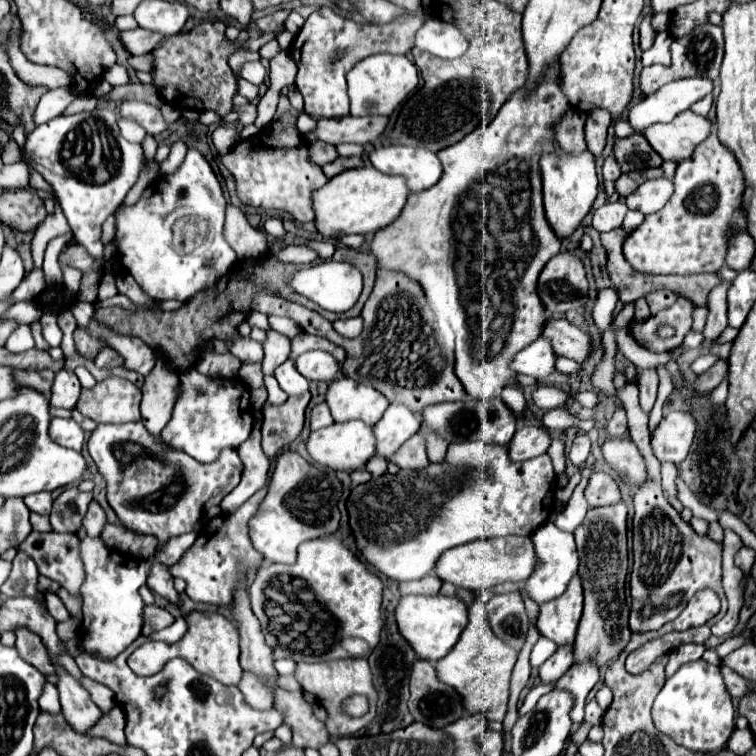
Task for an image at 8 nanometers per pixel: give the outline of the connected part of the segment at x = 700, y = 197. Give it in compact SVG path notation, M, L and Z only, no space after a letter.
M711 132L689 156L677 166L675 172L675 192L671 200L655 214L645 216L641 226L637 226L623 244L623 256L631 264L633 270L645 274L699 274L699 272L717 272L725 266L727 242L733 234L745 232L745 212L741 212L741 192L743 182L741 166L737 166L737 158L733 152L717 140L717 134Z

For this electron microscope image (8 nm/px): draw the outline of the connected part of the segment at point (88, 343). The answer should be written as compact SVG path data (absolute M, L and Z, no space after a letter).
M81 326L75 330L75 344L77 344L77 350L79 350L83 356L87 356L89 360L95 360L97 350L103 350L103 348L105 348L105 342L103 342L103 340L93 338L93 336L89 334L89 330L87 330L87 328L81 328Z

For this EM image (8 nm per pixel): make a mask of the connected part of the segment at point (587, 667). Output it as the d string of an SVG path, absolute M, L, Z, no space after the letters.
M581 662L569 668L569 672L565 672L565 676L561 676L553 690L565 690L573 696L573 708L571 708L571 722L581 724L583 720L583 706L585 706L585 698L591 692L591 688L597 684L599 680L599 668L593 662Z

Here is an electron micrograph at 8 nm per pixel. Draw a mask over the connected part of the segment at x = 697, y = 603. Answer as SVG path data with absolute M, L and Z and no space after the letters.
M701 590L689 600L685 610L671 622L673 630L685 631L695 628L695 626L701 626L709 618L713 618L719 612L719 608L721 608L719 596L713 590Z

